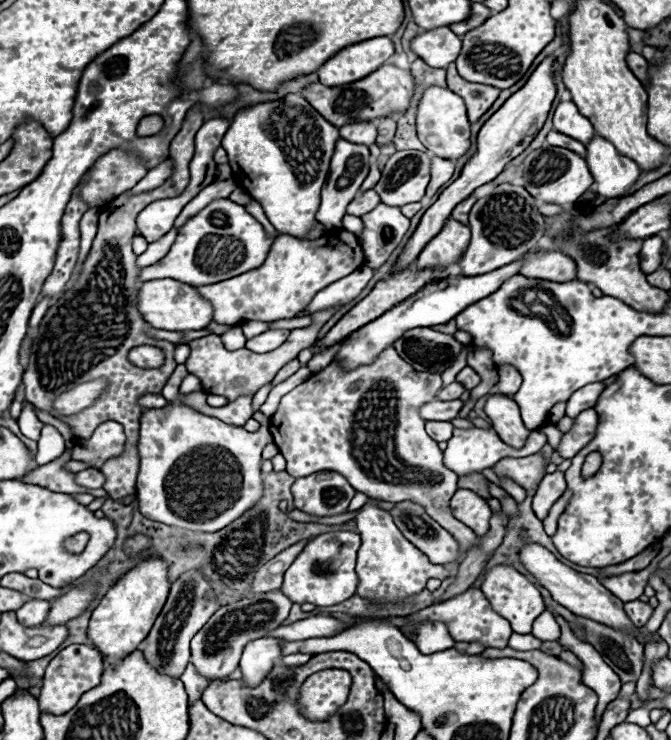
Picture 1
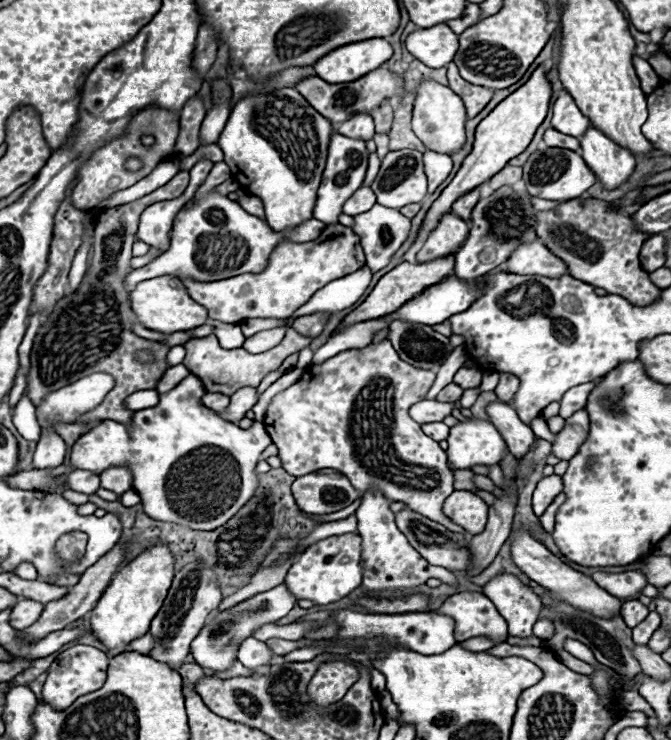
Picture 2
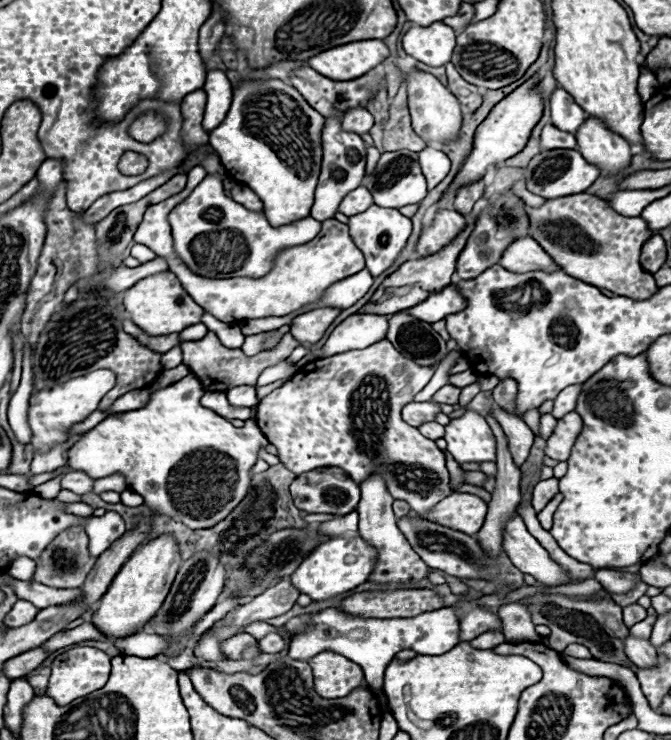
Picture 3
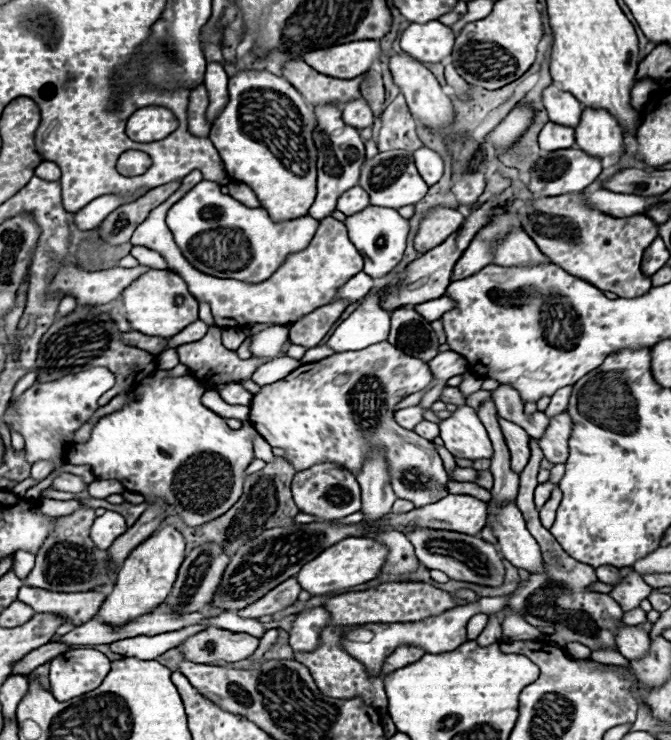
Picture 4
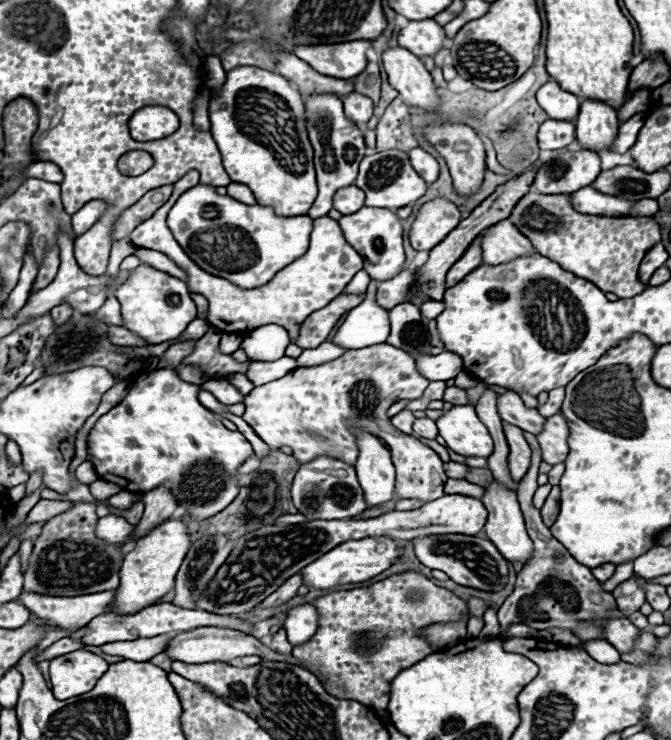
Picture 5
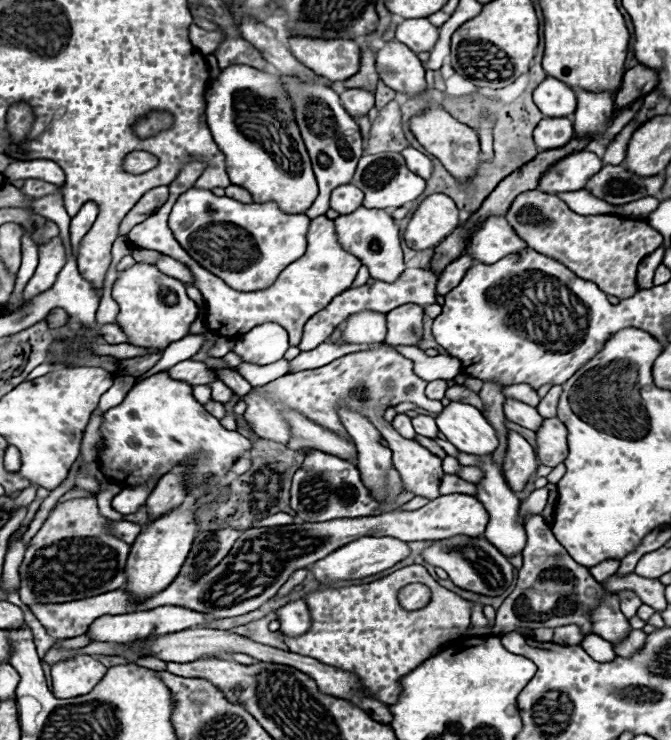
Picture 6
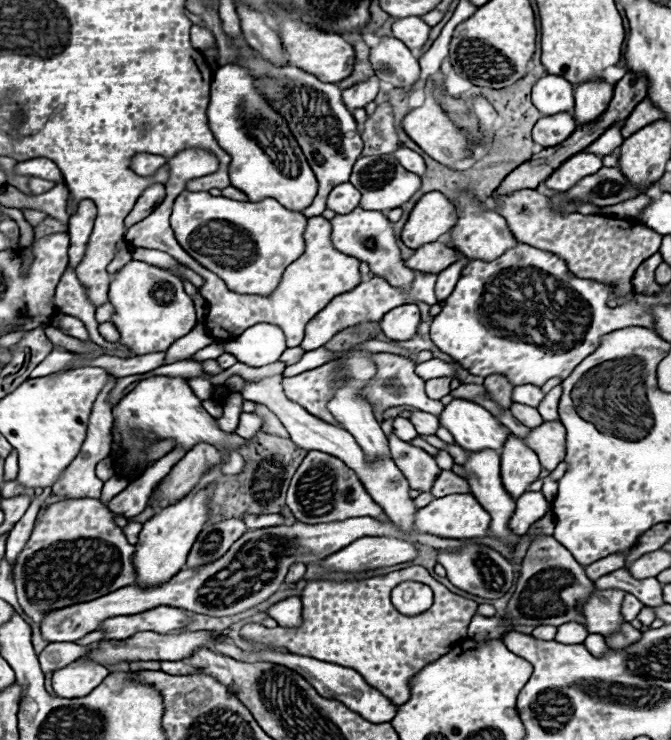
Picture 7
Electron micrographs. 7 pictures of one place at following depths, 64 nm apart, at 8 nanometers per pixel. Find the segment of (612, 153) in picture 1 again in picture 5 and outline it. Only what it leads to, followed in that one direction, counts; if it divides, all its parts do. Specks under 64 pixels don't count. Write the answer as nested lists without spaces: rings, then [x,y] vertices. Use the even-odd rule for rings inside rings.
[[[582,100],[576,116],[576,138],[584,148],[608,148],[618,134],[616,110],[600,100]]]

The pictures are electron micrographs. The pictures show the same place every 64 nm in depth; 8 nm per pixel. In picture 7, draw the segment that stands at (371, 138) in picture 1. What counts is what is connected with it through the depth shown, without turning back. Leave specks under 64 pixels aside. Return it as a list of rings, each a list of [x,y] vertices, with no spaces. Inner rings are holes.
[[[370,76],[362,82],[356,82],[354,86],[342,90],[342,102],[346,104],[348,110],[354,108],[364,108],[368,102],[372,102],[378,94],[378,78]]]

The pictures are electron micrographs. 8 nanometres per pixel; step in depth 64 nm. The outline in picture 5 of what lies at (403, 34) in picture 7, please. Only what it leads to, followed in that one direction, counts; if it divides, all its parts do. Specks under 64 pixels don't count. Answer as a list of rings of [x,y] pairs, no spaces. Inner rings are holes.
[[[432,18],[410,20],[398,32],[398,44],[408,48],[416,56],[434,56],[444,44],[444,30]]]

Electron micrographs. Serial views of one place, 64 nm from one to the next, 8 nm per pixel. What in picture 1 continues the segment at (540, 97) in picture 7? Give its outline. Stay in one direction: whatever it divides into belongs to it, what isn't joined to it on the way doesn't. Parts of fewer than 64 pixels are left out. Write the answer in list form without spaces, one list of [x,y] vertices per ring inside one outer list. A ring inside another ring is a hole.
[[[572,100],[560,102],[556,106],[552,122],[554,122],[554,130],[558,130],[558,132],[582,142],[582,144],[586,144],[594,134],[592,124],[578,112],[578,108]]]

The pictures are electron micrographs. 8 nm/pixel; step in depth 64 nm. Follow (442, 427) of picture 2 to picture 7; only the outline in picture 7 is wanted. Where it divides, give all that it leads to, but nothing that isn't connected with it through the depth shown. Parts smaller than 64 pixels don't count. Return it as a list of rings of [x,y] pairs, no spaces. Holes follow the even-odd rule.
[[[412,410],[410,422],[414,424],[414,428],[418,430],[418,434],[434,434],[438,428],[438,416],[422,412],[422,410]]]

